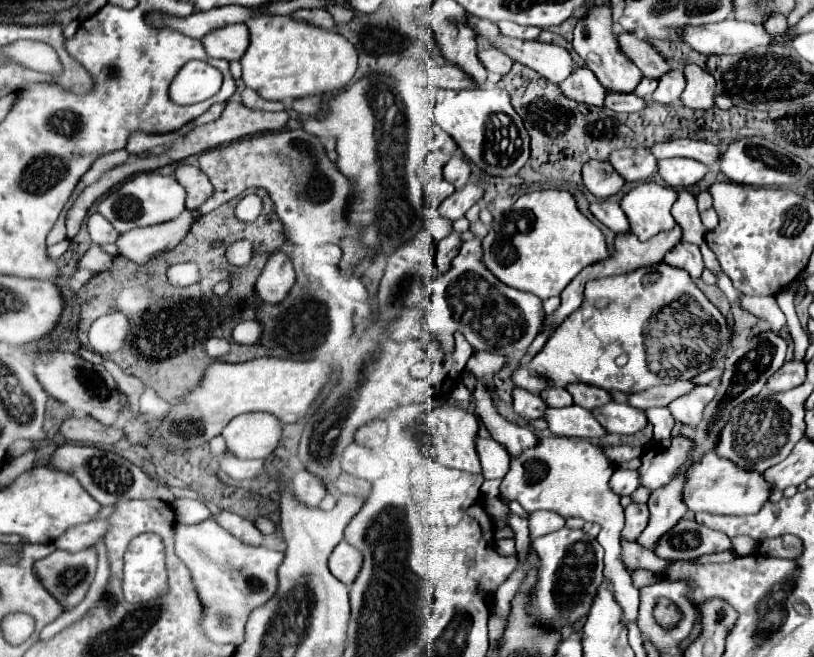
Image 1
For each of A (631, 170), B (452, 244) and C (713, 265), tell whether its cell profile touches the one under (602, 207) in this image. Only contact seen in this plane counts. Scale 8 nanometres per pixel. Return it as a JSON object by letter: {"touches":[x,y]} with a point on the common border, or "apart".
{"A":"apart","B":"apart","C":"apart"}

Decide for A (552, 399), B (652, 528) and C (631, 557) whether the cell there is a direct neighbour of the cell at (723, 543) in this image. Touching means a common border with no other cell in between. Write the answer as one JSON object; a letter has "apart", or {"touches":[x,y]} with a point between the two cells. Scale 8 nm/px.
{"A":"apart","B":{"touches":[668,530]},"C":{"touches":[662,556]}}

